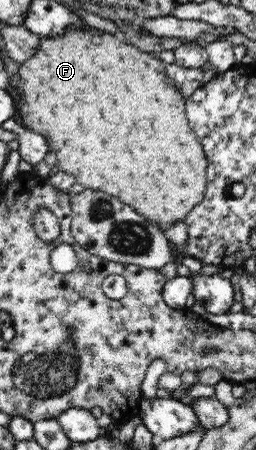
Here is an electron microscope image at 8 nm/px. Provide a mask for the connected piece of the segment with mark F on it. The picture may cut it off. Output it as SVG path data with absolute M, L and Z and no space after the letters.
M89 25L66 27L60 35L54 35L54 37L39 36L38 38L40 38L40 47L36 49L36 53L32 57L28 57L27 61L20 64L19 68L21 92L24 94L23 107L27 112L24 124L27 128L45 138L49 151L56 154L58 167L75 176L77 183L85 188L106 191L114 197L120 198L122 202L132 206L140 215L144 215L144 218L155 221L155 224L162 229L174 221L183 221L186 215L204 198L208 161L204 159L202 145L197 141L196 135L189 127L185 111L185 98L168 78L165 63L160 58L150 56L148 52L144 52L132 44L119 41L110 32L106 33Z

